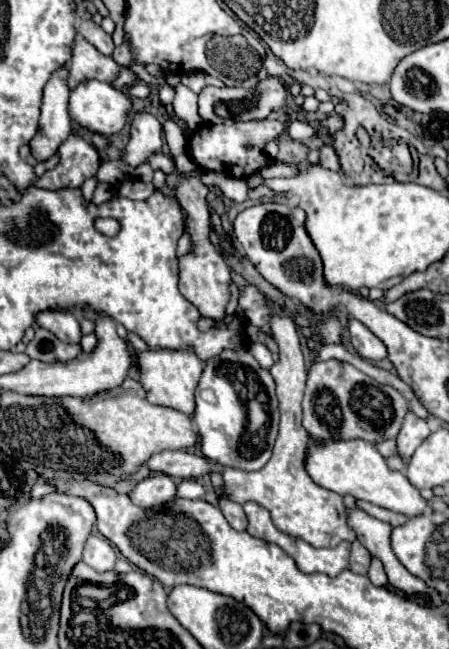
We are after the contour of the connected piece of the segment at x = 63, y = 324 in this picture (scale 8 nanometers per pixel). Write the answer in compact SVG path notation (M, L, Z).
M68 310L40 312L36 316L36 322L38 322L38 326L42 326L42 328L50 330L52 334L56 334L66 344L80 344L80 340L82 340L80 324L72 316L72 312L68 312Z

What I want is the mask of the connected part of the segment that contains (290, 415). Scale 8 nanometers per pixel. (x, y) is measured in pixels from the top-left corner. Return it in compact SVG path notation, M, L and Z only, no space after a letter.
M266 298L266 304L272 310L270 330L280 348L280 360L270 368L270 374L276 380L276 394L278 394L278 406L280 406L280 432L276 438L274 454L262 470L258 472L244 472L236 468L222 470L222 478L224 478L222 496L238 504L256 502L264 506L272 514L272 522L278 530L282 530L288 536L300 538L312 544L314 548L336 546L342 540L354 542L354 532L346 526L346 508L344 508L342 496L316 486L304 470L308 432L304 432L304 426L302 426L302 406L300 406L304 396L304 386L306 386L306 366L300 350L300 336L292 318L282 316L278 312L280 308L276 308L276 304L270 298Z

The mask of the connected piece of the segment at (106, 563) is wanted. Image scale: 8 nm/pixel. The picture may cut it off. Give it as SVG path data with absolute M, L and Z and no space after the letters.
M88 536L84 552L82 552L82 560L98 572L108 572L108 570L114 570L116 552L106 538Z

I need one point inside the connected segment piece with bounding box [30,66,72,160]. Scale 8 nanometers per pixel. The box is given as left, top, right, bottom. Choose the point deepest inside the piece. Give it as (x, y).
(55, 121)

